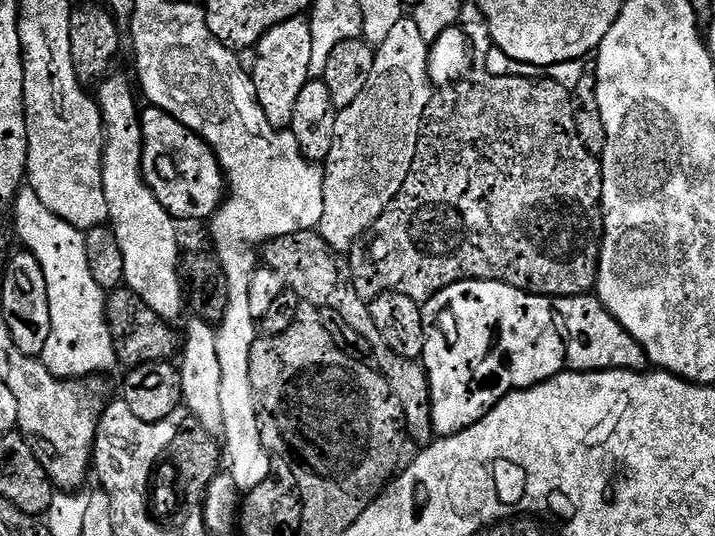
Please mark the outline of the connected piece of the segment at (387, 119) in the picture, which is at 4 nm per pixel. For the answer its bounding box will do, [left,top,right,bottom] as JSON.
[319,26,426,237]

